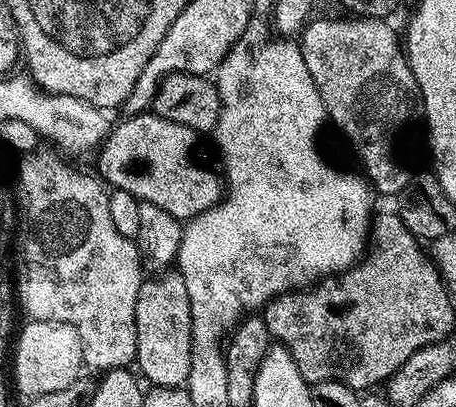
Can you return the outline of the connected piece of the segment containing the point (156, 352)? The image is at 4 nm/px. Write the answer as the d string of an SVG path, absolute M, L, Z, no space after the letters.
M176 270L157 274L154 280L146 279L135 302L135 334L137 335L137 358L135 368L150 385L159 388L179 388L189 383L191 374L191 302L187 298L187 286Z

